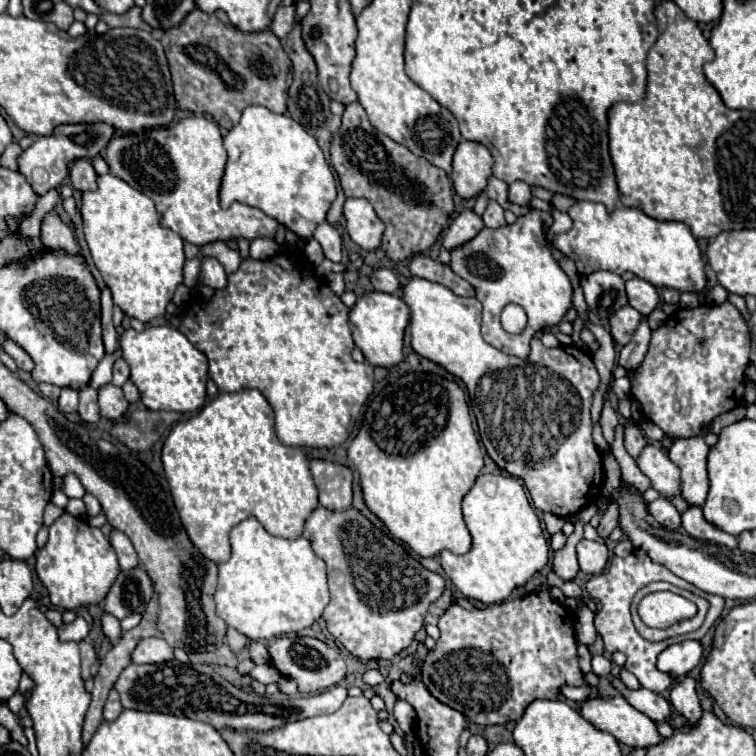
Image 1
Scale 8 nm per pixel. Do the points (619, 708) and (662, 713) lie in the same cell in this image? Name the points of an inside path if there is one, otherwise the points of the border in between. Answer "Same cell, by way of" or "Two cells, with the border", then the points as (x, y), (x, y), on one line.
Two cells, with the border (621, 695), (630, 706), (633, 706), (642, 714), (648, 716), (650, 720), (657, 723)

